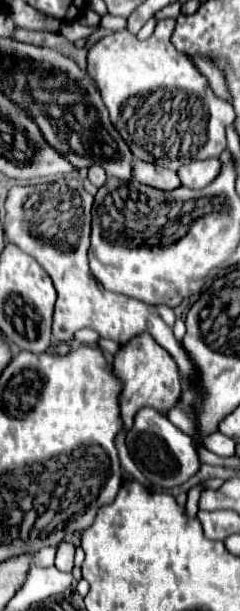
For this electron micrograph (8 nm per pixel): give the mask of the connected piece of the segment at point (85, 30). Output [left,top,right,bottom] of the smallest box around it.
[60,20,96,42]

